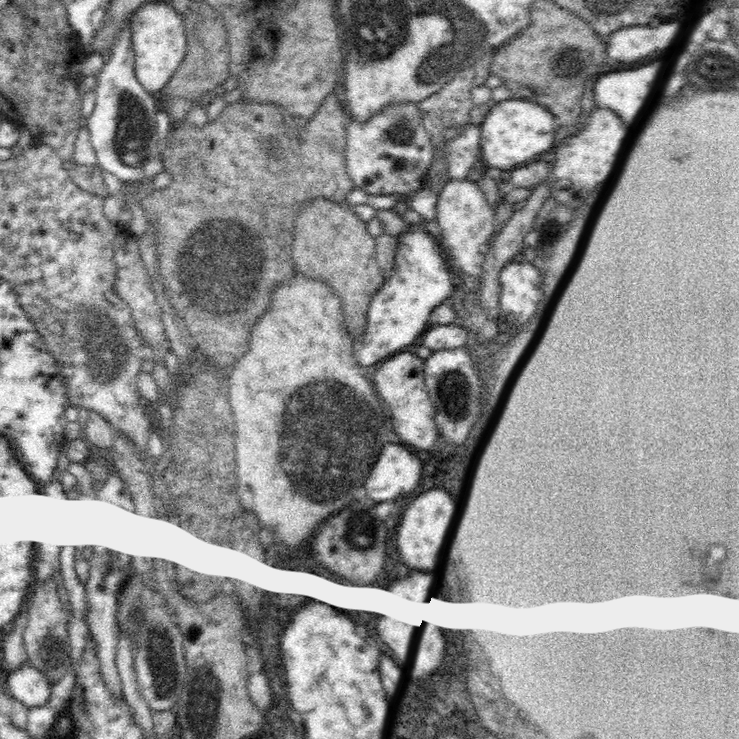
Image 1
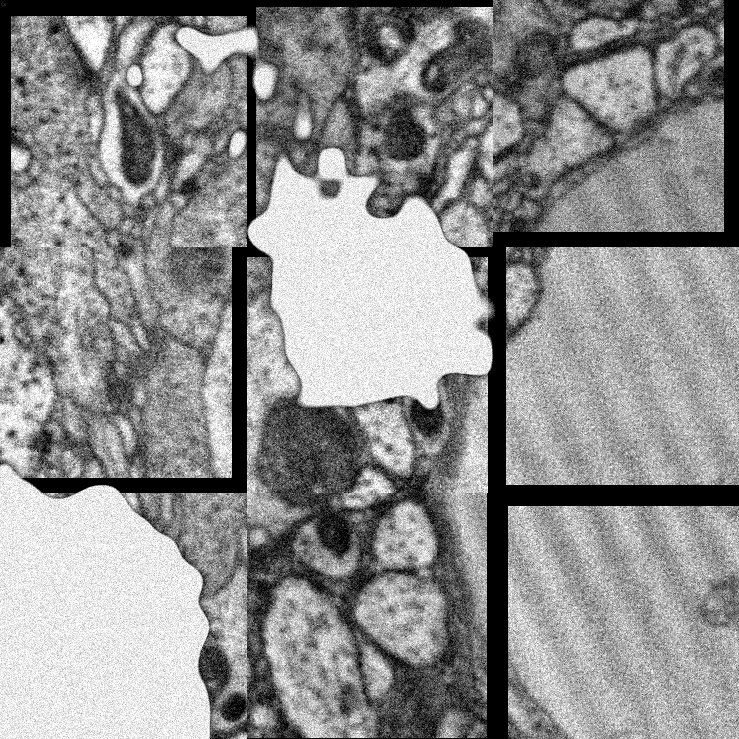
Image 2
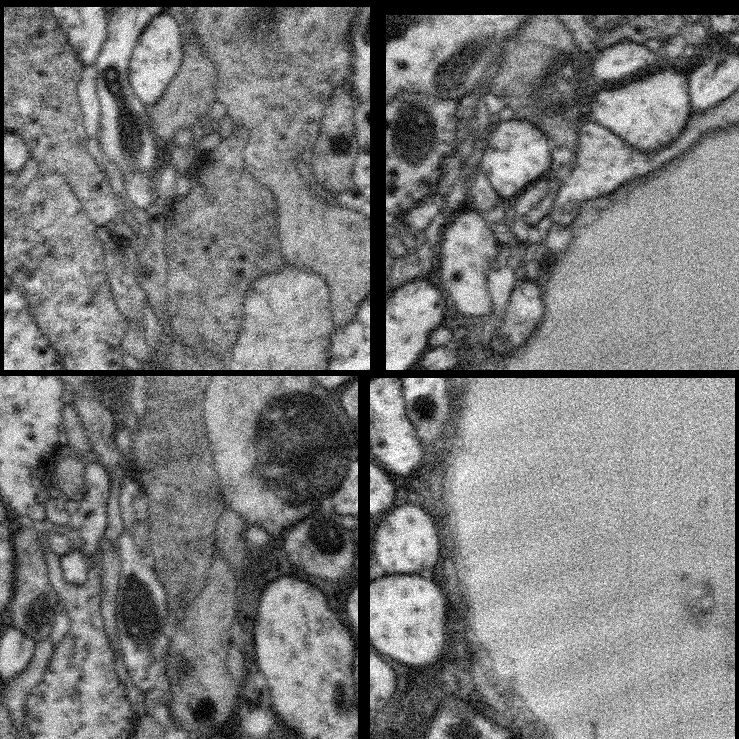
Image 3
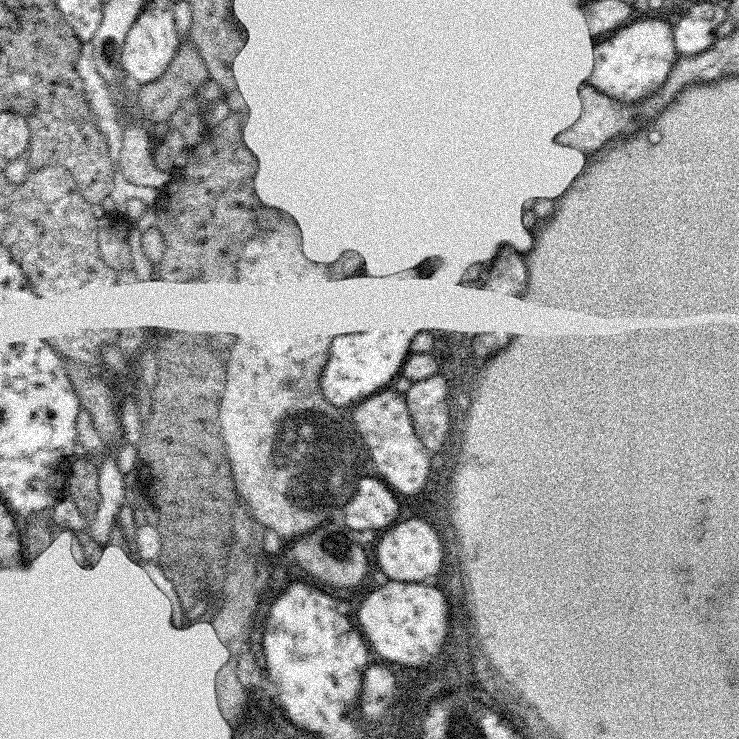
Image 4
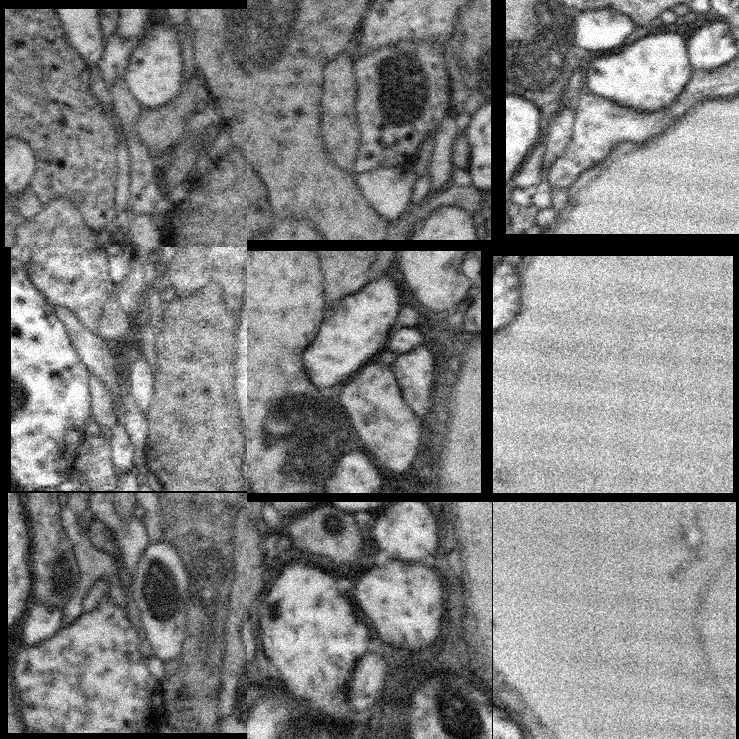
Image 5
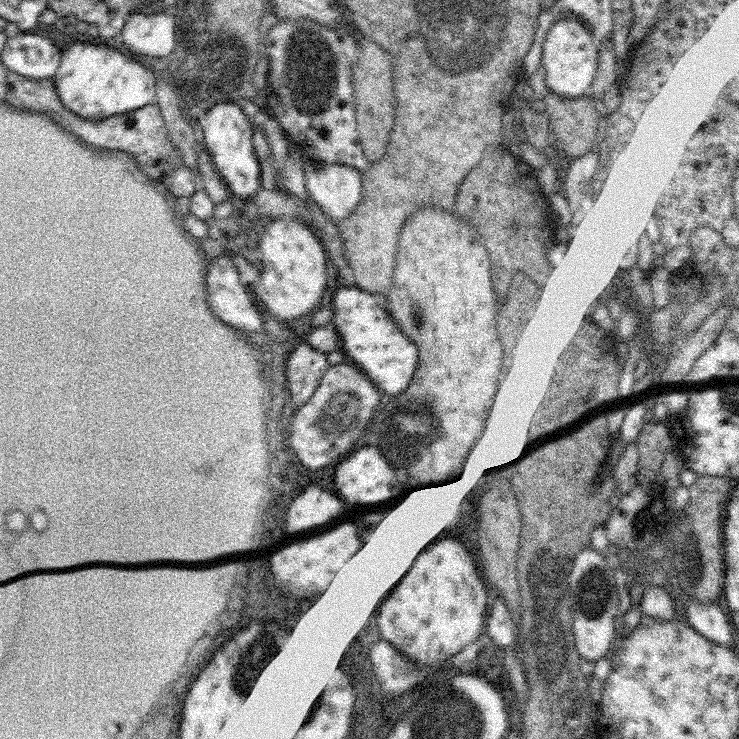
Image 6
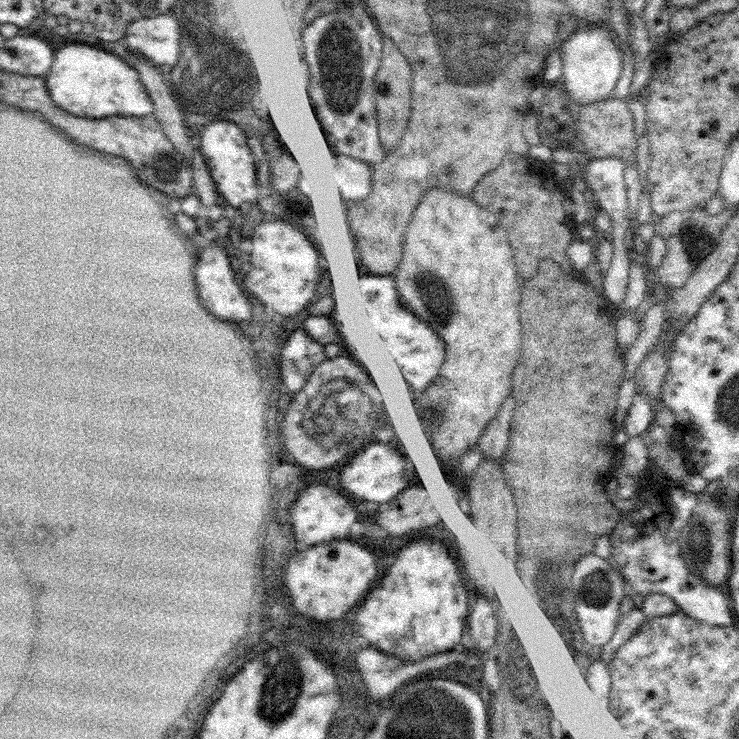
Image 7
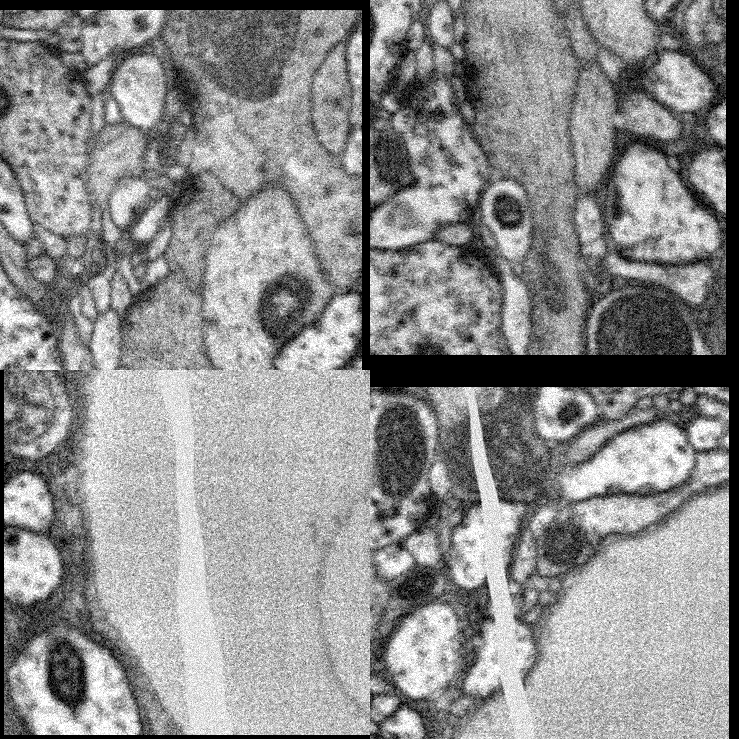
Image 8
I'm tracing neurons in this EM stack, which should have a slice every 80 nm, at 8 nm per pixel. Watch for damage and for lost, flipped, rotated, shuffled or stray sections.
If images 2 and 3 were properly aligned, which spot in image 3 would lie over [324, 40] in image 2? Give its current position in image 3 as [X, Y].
[318, 41]

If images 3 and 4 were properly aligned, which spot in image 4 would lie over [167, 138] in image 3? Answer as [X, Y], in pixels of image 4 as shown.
[164, 116]

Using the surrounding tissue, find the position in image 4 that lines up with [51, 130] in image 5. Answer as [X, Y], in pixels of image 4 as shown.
[46, 107]

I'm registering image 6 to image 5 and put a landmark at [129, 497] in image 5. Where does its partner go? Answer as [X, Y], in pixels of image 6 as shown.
[620, 494]

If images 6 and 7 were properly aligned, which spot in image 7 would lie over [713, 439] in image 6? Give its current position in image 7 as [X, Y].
[718, 449]

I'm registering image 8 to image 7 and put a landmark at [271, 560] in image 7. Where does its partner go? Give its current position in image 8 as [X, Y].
[77, 552]

